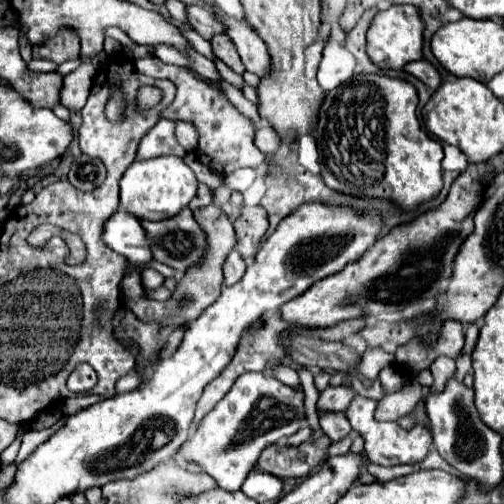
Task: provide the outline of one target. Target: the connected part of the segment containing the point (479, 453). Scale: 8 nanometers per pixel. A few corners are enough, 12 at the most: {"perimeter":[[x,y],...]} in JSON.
{"perimeter":[[453,375],[425,397],[433,443],[461,477],[503,481],[501,435]]}

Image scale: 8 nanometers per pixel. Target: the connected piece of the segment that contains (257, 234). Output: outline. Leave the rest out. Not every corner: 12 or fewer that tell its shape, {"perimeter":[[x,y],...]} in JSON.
{"perimeter":[[261,205],[243,207],[235,221],[243,259],[255,257],[267,231]]}

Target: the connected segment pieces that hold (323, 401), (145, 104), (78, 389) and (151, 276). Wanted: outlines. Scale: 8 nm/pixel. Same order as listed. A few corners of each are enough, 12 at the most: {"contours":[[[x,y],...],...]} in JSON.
{"contours":[[[351,385],[327,387],[319,411],[345,411],[355,391]],[[139,87],[137,111],[147,111],[161,101],[157,87]],[[81,365],[69,375],[67,389],[87,393],[95,387],[93,367]],[[145,269],[141,279],[145,289],[163,287],[165,277],[155,269]]]}

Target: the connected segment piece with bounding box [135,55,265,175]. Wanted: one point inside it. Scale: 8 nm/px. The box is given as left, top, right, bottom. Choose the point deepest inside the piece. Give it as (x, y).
(225, 136)

